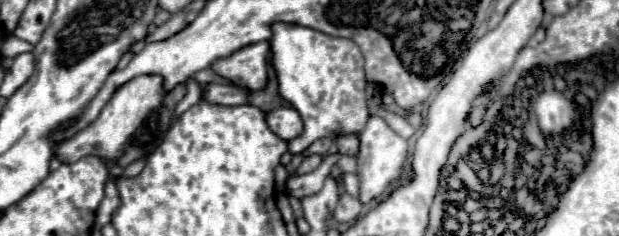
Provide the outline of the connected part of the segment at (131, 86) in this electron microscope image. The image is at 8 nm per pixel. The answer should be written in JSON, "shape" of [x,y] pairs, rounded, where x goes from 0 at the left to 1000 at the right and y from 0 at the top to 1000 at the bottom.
{"shape":[[[223,318],[223,326],[210,335],[207,352],[194,360],[184,386],[184,403],[168,445],[168,462],[162,470],[155,513],[149,513],[139,547],[123,555],[113,589],[107,589],[94,623],[90,665],[100,691],[123,691],[134,657],[162,657],[162,665],[174,665],[174,674],[187,682],[191,657],[197,657],[197,623],[212,593],[216,555],[229,534],[239,479],[249,470],[252,453],[258,453],[265,411],[268,411],[265,335],[258,318]]]}

